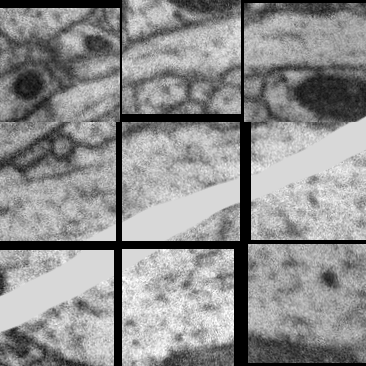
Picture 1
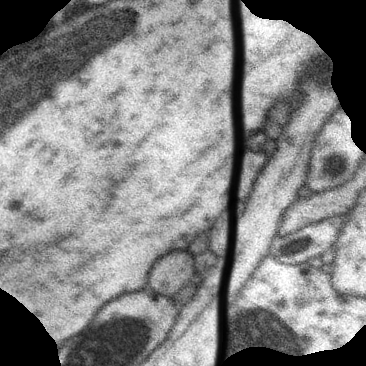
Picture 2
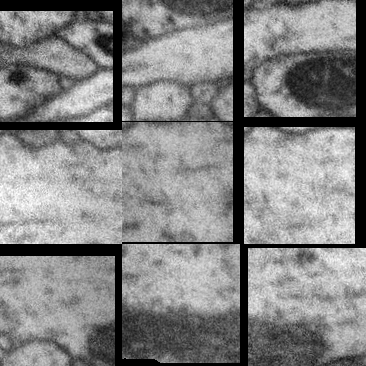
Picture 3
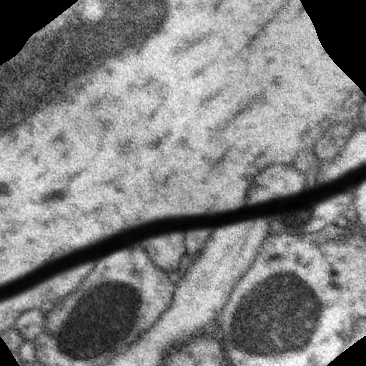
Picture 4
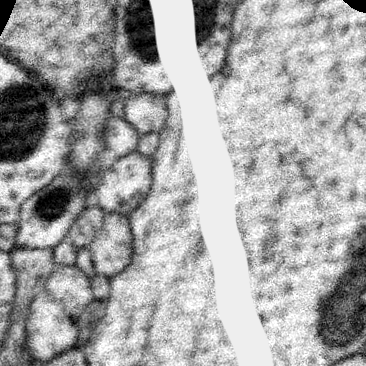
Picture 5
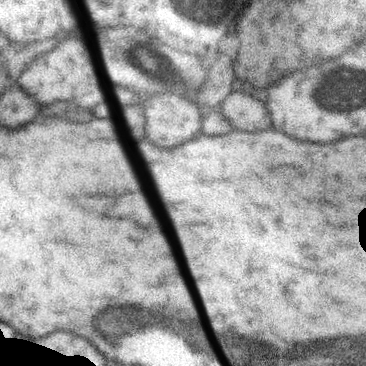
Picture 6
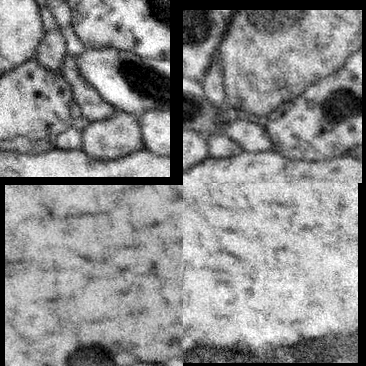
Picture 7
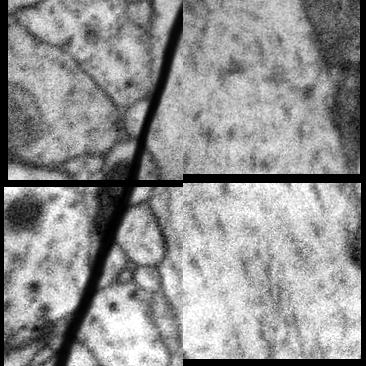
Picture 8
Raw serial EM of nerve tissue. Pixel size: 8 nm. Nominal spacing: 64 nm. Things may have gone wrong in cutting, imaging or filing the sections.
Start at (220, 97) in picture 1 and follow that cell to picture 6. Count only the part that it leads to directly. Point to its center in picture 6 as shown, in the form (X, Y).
(243, 112)

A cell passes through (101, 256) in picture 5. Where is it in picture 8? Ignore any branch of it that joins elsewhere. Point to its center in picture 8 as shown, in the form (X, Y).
(137, 233)

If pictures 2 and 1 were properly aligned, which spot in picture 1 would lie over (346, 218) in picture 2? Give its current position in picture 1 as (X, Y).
(55, 38)

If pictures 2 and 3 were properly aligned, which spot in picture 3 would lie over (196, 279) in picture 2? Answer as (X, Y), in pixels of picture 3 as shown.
(217, 85)

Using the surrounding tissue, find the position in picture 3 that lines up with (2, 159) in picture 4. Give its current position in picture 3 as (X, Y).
(314, 312)

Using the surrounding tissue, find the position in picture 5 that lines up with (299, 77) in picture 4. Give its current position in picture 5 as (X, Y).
(151, 356)

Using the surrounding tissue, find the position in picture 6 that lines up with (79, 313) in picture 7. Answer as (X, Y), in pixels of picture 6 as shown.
(96, 276)

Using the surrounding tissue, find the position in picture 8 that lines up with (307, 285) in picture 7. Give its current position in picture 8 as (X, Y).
(249, 21)

